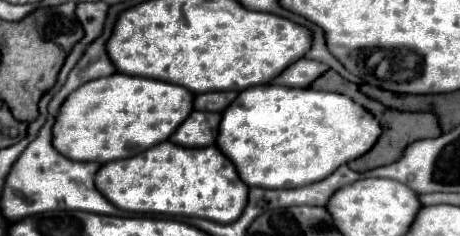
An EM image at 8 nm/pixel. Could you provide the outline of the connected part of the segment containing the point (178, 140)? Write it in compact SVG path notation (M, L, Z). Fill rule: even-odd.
M193 111L189 115L189 121L173 133L175 145L181 147L209 147L215 145L217 129L219 129L221 113L209 113L209 111Z

